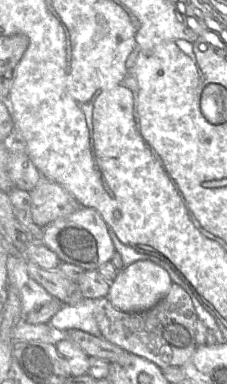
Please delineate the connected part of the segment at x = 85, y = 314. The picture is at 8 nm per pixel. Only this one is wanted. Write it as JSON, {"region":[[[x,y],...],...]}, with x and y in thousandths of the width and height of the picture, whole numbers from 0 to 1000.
{"region":[[[370,776],[335,794],[273,794],[269,805],[220,831],[216,844],[264,862],[361,859],[445,878],[419,828],[419,779]]]}

